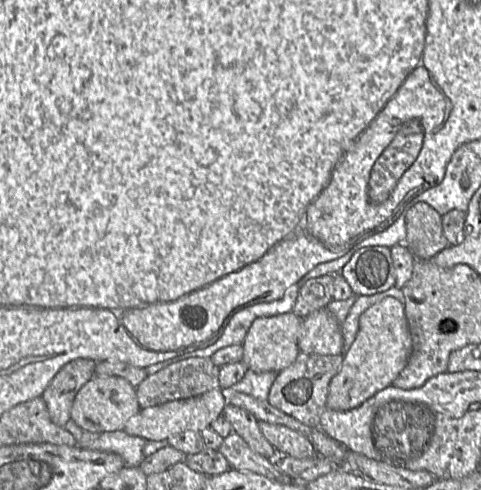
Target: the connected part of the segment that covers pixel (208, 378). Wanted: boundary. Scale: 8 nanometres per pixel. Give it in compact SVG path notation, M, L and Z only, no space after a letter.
M193 357L173 363L152 375L148 375L136 387L139 406L144 409L173 400L194 398L220 388L219 370L220 367L216 366L210 358Z

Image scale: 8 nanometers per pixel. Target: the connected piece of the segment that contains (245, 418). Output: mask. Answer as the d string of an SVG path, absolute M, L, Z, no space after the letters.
M228 403L223 415L232 425L233 432L240 435L253 451L269 459L276 457L276 449L263 435L259 422L252 413Z

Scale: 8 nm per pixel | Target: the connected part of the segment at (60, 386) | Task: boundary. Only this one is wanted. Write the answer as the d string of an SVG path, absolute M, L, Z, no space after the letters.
M84 358L67 363L44 390L41 397L56 425L64 427L70 420L74 398L81 387L95 376L97 363Z

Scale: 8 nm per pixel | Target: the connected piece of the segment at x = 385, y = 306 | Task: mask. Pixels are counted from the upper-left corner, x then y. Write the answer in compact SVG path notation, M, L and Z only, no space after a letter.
M386 297L373 304L361 314L355 340L344 353L341 368L330 382L327 408L351 410L391 386L406 367L411 353L412 337L403 303L395 297Z

